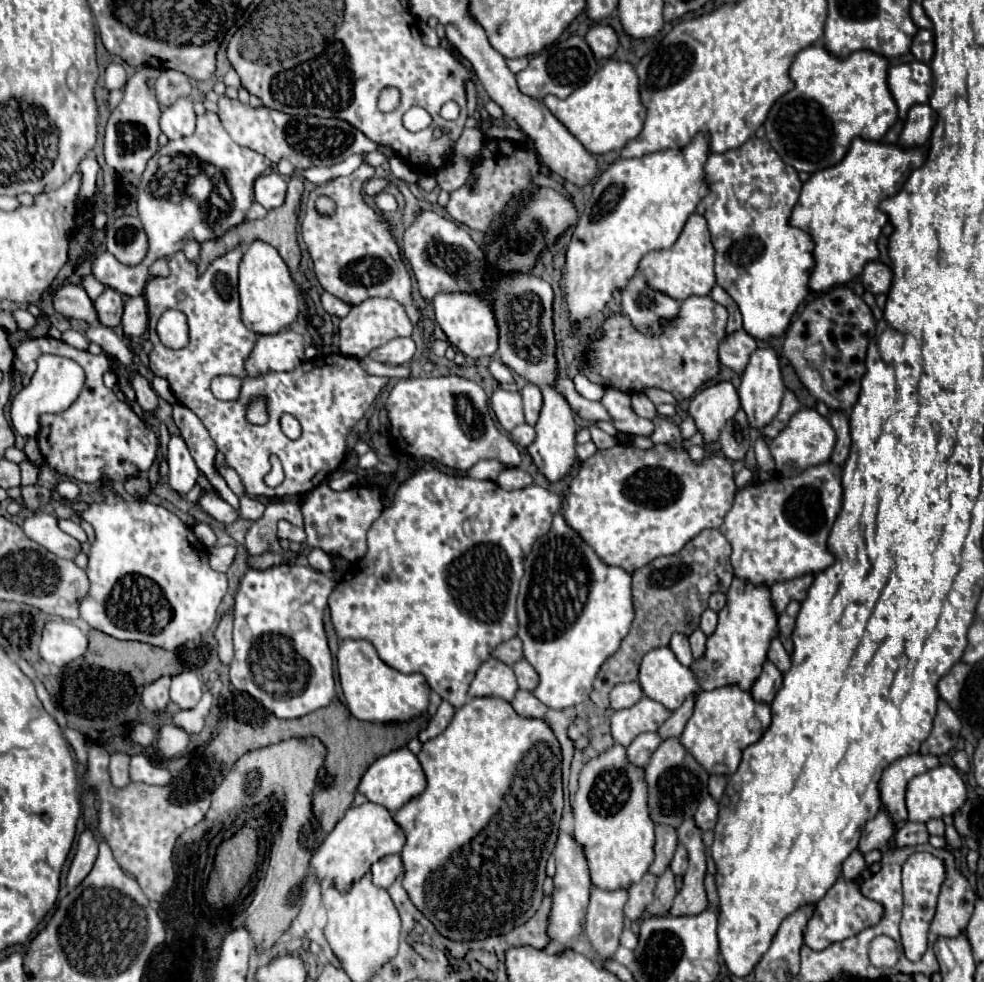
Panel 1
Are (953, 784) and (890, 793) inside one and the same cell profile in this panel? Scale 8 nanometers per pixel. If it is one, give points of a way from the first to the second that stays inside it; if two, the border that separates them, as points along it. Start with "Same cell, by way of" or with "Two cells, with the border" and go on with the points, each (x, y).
Two cells, with the border (908, 820), (906, 806), (907, 785), (917, 775), (938, 767), (942, 762)

